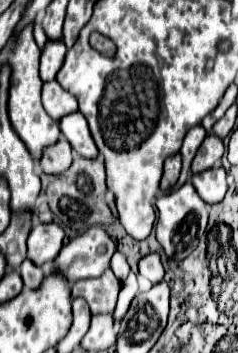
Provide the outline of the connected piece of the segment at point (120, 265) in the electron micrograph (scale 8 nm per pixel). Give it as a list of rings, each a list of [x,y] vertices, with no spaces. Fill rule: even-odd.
[[[115,255],[111,261],[113,261],[113,263],[111,263],[111,269],[113,269],[115,277],[117,277],[119,281],[125,281],[127,275],[129,275],[129,265],[127,265],[125,257],[123,257],[123,255]]]

